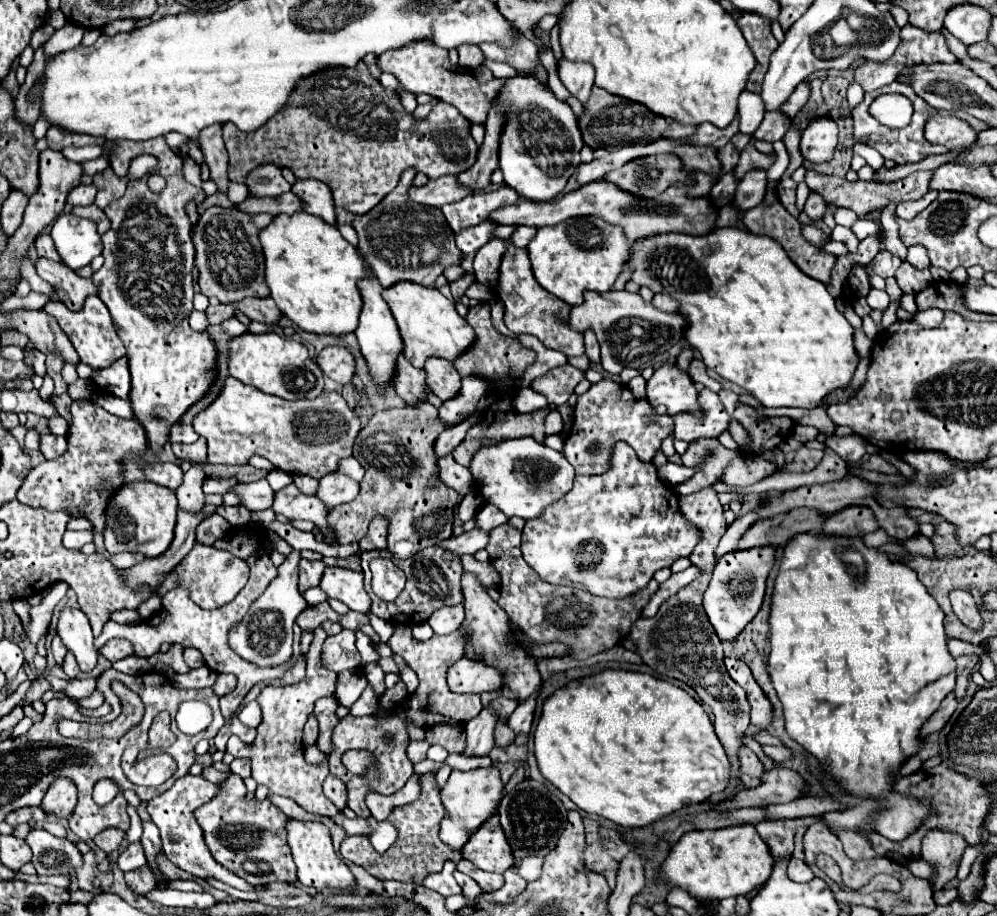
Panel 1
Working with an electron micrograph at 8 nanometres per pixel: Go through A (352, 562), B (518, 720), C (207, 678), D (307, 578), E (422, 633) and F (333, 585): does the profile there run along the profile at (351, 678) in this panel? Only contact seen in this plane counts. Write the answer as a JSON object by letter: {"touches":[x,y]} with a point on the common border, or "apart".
{"A":"apart","B":"apart","C":"apart","D":"apart","E":"apart","F":"apart"}

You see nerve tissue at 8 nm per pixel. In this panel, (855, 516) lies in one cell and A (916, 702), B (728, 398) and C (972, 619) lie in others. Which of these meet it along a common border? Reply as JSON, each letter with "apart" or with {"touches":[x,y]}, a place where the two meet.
{"A":{"touches":[841,535]},"B":"apart","C":"apart"}

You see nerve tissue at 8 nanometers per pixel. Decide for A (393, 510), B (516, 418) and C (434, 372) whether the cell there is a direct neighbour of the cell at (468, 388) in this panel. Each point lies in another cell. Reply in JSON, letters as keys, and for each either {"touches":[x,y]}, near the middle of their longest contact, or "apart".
{"A":{"touches":[440,419]},"B":{"touches":[478,378]},"C":{"touches":[457,391]}}

